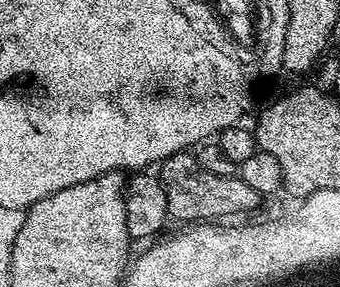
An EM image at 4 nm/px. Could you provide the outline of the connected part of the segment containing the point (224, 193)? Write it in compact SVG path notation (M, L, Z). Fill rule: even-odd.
M192 150L180 151L171 157L162 159L159 164L159 178L167 193L169 219L178 219L181 225L192 225L206 221L225 221L228 215L241 215L244 211L253 211L263 197L243 181L240 174L220 175L210 173L199 165Z

